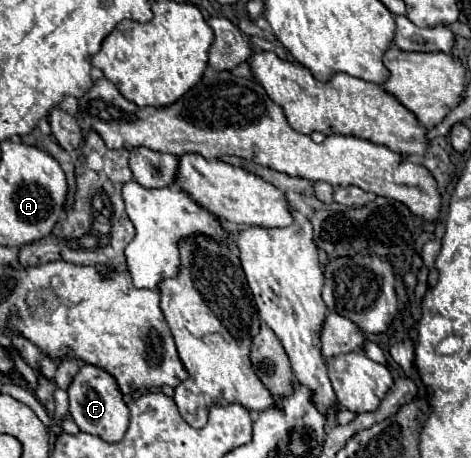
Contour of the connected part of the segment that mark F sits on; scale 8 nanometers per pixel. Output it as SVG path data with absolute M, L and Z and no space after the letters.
M84 363L76 373L74 381L70 383L68 395L70 395L70 415L80 427L80 431L98 435L106 441L120 441L124 437L130 423L130 411L112 375L106 375L106 371L102 371L100 367L90 367L90 363Z

